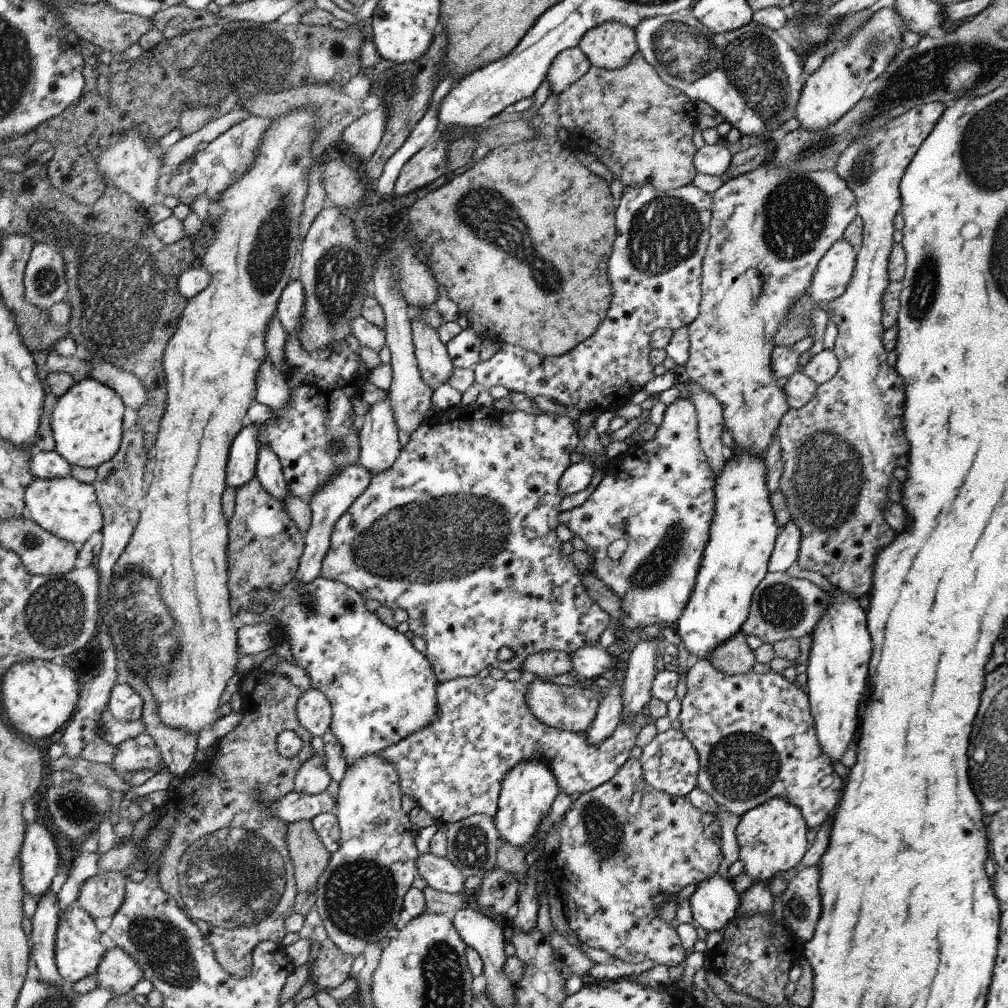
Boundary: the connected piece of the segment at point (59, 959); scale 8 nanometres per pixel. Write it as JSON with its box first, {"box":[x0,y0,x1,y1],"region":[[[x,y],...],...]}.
{"box":[55,902,106,985],"region":[[[75,902],[72,908],[67,908],[57,922],[55,934],[55,961],[59,975],[66,983],[73,985],[82,979],[95,974],[98,964],[104,958],[106,948],[100,942],[100,932],[94,926],[94,918],[86,909]]]}

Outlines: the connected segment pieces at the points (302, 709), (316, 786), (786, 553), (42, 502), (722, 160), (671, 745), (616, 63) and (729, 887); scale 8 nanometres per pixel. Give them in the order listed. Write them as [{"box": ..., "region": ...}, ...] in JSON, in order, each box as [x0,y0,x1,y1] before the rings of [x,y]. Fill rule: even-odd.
[{"box":[297,688,333,736],"region":[[[311,688],[297,703],[297,717],[301,725],[313,736],[320,736],[332,727],[333,707],[325,695]]]},{"box":[295,752,331,795],"region":[[[315,752],[312,758],[306,759],[304,766],[298,770],[295,790],[311,795],[326,791],[331,778],[326,771],[325,761],[325,757]]]},{"box":[769,520,801,571],"region":[[[792,520],[788,521],[781,529],[775,542],[772,556],[769,560],[769,571],[786,571],[798,560],[801,547],[799,526]]]},{"box":[25,474,104,544],"region":[[[71,474],[62,478],[34,478],[25,491],[25,508],[25,515],[42,528],[74,544],[84,544],[94,532],[100,532],[103,527],[104,516],[96,504],[94,488],[76,480]]]},{"box":[693,140,732,176],"region":[[[723,140],[698,149],[694,155],[693,163],[697,172],[724,176],[730,166],[732,157],[726,141]]]},{"box":[639,729,699,797],"region":[[[669,729],[657,734],[645,747],[642,747],[639,761],[644,780],[656,790],[677,797],[686,797],[697,786],[699,758],[696,749],[680,729]]]},{"box":[579,23,639,69],"region":[[[604,23],[586,31],[579,47],[599,69],[624,68],[639,50],[635,30],[620,23]]]},{"box":[689,872,741,933],"region":[[[719,872],[698,883],[689,899],[694,922],[708,933],[728,926],[741,901],[732,880]]]}]

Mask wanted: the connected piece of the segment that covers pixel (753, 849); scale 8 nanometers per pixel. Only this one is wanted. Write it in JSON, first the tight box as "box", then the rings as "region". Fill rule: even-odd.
{"box":[735,798,808,883],"region":[[[784,798],[767,800],[763,805],[745,812],[740,817],[735,832],[740,848],[738,860],[744,863],[744,872],[764,883],[778,872],[788,872],[791,868],[796,868],[808,850],[807,831],[800,809]]]}

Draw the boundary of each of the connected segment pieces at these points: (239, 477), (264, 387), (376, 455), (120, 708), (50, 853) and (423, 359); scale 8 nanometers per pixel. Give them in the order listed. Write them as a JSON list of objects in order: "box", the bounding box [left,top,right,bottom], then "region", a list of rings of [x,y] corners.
[{"box":[226,422,260,490],"region":[[[248,422],[233,440],[226,468],[228,488],[232,487],[237,490],[238,487],[244,486],[256,476],[257,456],[260,454],[258,433],[259,426]]]},{"box":[256,353,293,410],"region":[[[266,353],[265,362],[261,364],[257,376],[256,402],[266,404],[274,410],[285,407],[290,399],[293,399],[293,390],[289,388],[282,370],[272,363]]]},{"box":[359,398,401,476],"region":[[[388,398],[383,402],[371,406],[370,411],[365,416],[365,421],[361,432],[361,456],[359,464],[368,469],[372,476],[379,475],[388,470],[398,458],[401,451],[398,441],[398,427],[393,415],[393,410]]]},{"box":[107,684,143,721],"region":[[[115,684],[107,704],[107,716],[118,721],[138,720],[143,713],[143,704],[142,696],[130,685]]]},{"box":[22,820,58,900],"region":[[[37,820],[30,824],[30,836],[26,836],[26,848],[22,848],[26,892],[39,900],[48,894],[50,882],[56,874],[58,852],[52,834]]]},{"box":[411,307,455,390],"region":[[[428,307],[411,311],[411,315],[416,315],[412,316],[413,343],[416,348],[421,376],[427,385],[436,390],[448,382],[455,366],[446,345],[440,340],[437,330],[417,319],[417,313],[425,308]]]}]

